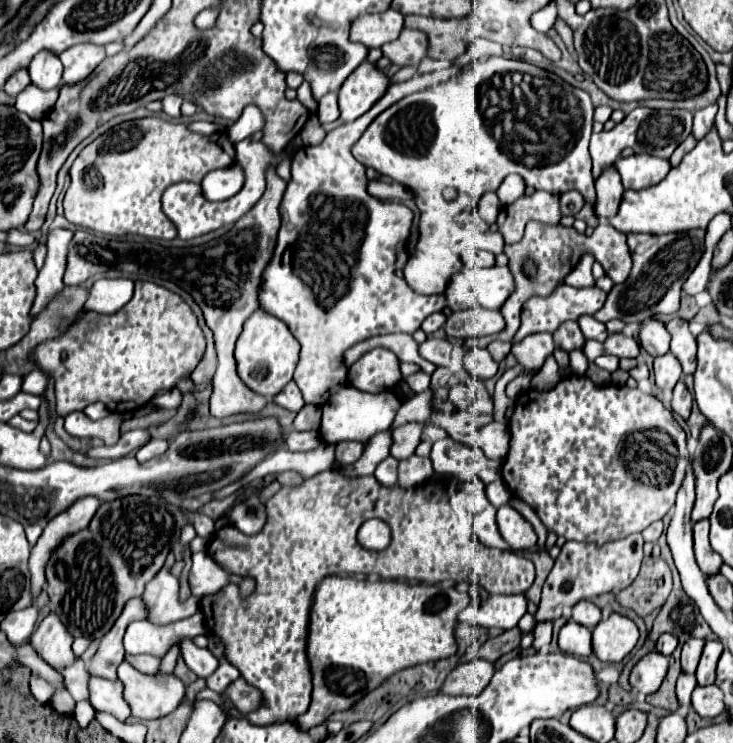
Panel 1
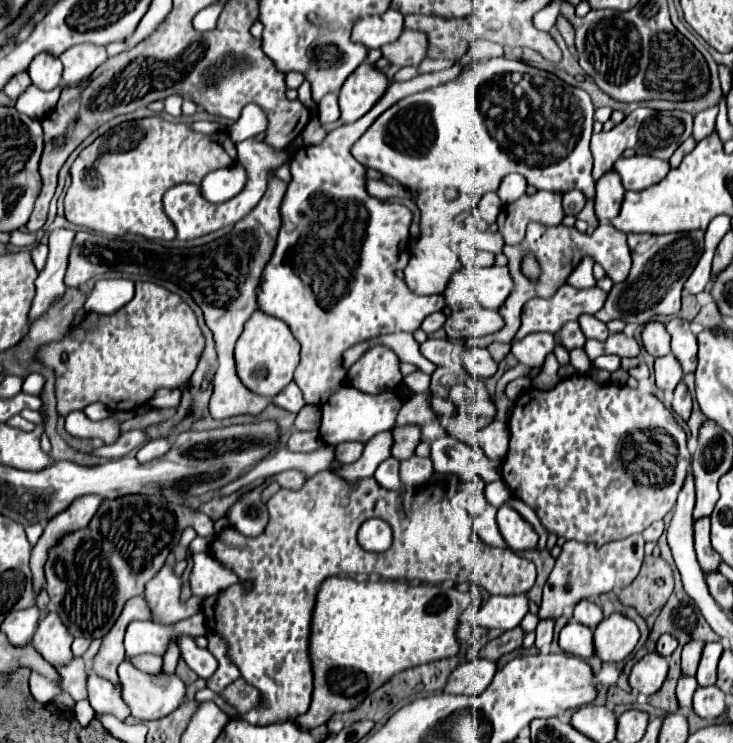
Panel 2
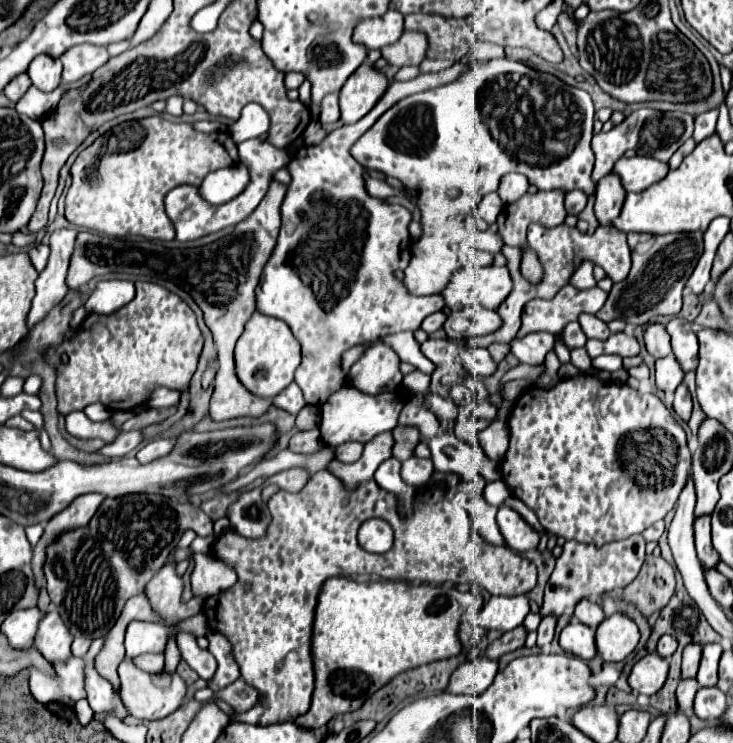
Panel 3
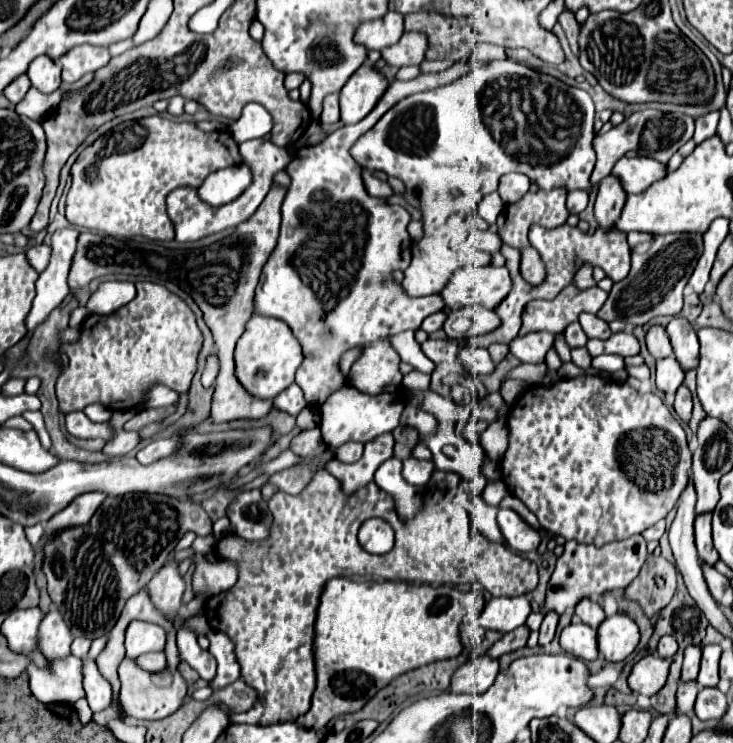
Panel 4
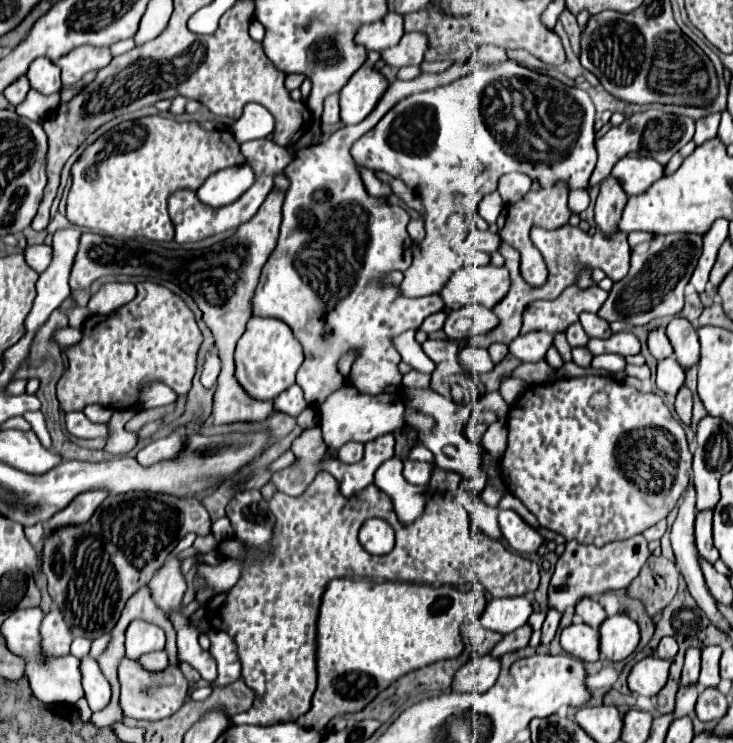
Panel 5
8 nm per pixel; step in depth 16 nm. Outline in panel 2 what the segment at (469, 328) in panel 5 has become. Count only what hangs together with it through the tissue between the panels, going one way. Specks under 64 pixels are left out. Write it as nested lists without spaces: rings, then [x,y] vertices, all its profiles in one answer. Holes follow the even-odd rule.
[[[474,304],[466,310],[452,312],[444,324],[448,338],[470,338],[470,336],[486,336],[494,334],[502,328],[504,320],[496,310],[486,310]]]

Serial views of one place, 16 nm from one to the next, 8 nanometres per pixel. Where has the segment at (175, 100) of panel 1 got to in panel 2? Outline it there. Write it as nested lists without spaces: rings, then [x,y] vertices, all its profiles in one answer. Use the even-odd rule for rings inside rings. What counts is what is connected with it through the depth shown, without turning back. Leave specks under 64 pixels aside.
[[[168,96],[166,100],[164,100],[164,104],[166,104],[166,108],[164,108],[164,112],[168,112],[170,116],[182,116],[182,98],[180,96]]]

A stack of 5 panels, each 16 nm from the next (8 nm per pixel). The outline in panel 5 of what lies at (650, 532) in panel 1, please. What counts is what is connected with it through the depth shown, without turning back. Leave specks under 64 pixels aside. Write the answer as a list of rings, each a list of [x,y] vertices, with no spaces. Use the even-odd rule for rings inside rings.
[[[666,520],[654,524],[650,530],[646,530],[646,532],[644,532],[644,538],[646,538],[648,542],[652,542],[652,540],[660,540],[660,538],[664,536],[664,532],[666,532]]]

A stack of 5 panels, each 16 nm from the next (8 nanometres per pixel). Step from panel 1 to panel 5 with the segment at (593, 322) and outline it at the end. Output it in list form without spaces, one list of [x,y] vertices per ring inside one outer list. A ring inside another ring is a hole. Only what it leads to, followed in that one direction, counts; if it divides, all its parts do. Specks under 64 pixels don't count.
[[[582,312],[580,314],[580,324],[584,326],[584,330],[590,338],[608,338],[608,336],[612,336],[610,324],[604,322],[604,318],[600,318],[598,314]]]

